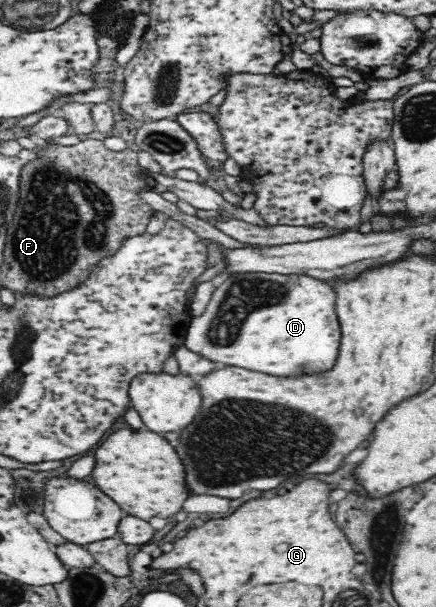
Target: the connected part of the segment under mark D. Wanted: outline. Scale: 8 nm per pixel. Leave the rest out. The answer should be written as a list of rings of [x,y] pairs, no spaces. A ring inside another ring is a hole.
[[[226,274],[216,282],[205,310],[192,318],[183,345],[210,362],[268,375],[328,371],[340,347],[335,295],[324,280],[308,275]]]

